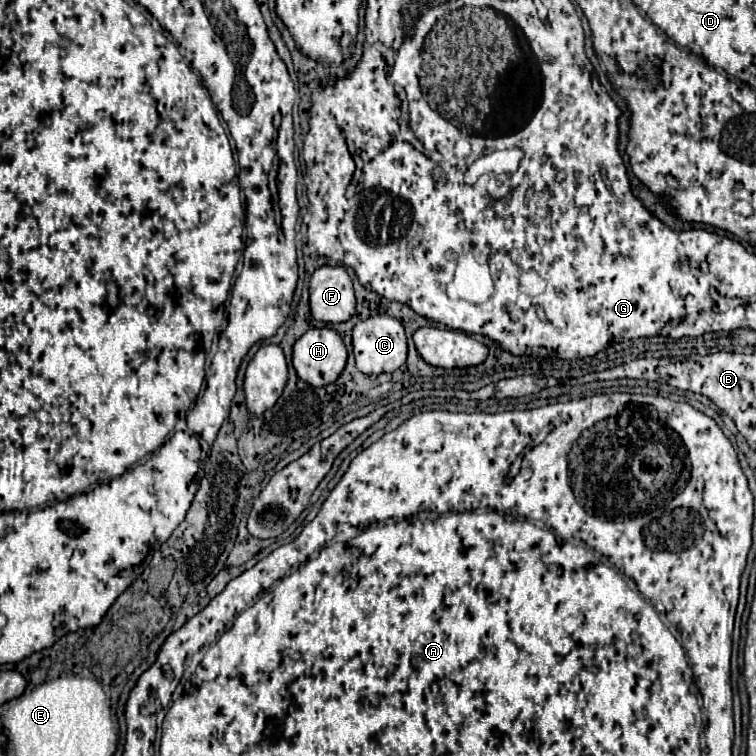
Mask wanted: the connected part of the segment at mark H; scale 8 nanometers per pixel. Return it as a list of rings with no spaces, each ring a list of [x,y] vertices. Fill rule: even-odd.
[[[312,328],[294,344],[292,364],[310,386],[328,386],[342,374],[346,358],[346,346],[336,330]]]

